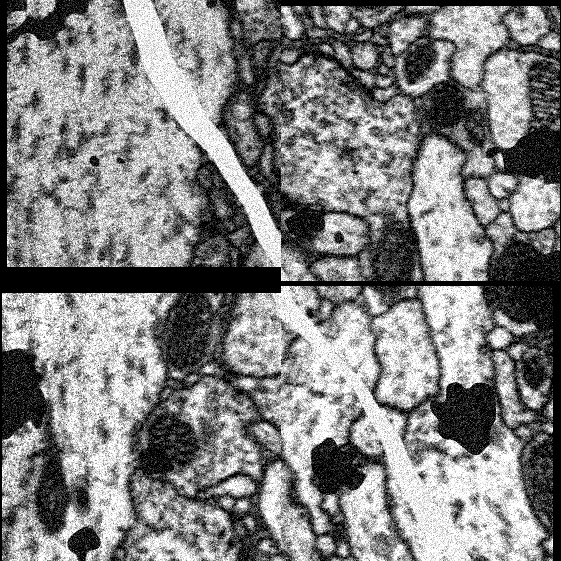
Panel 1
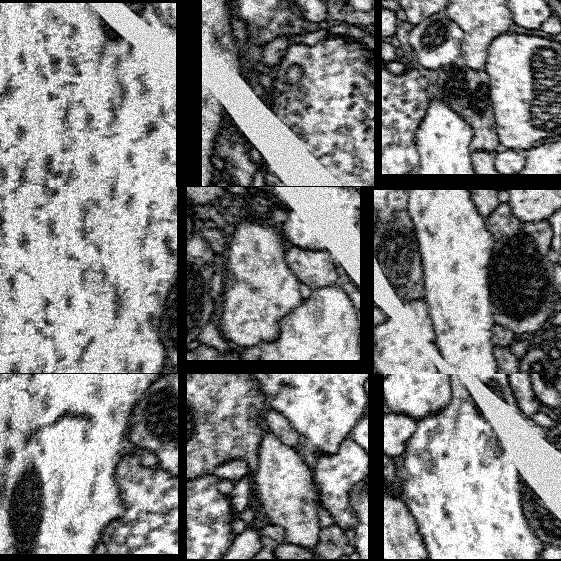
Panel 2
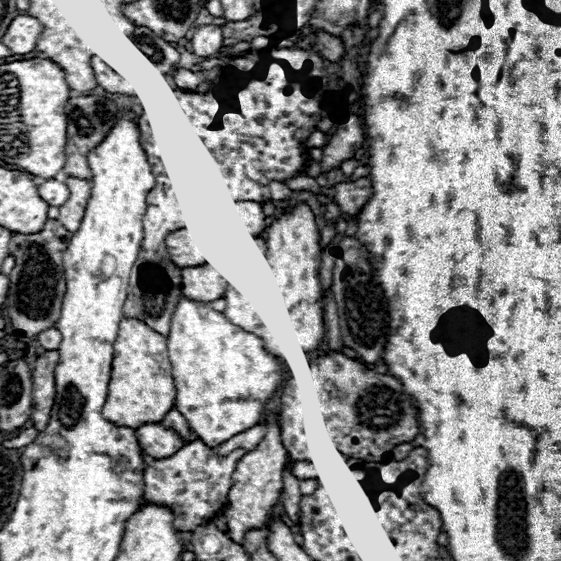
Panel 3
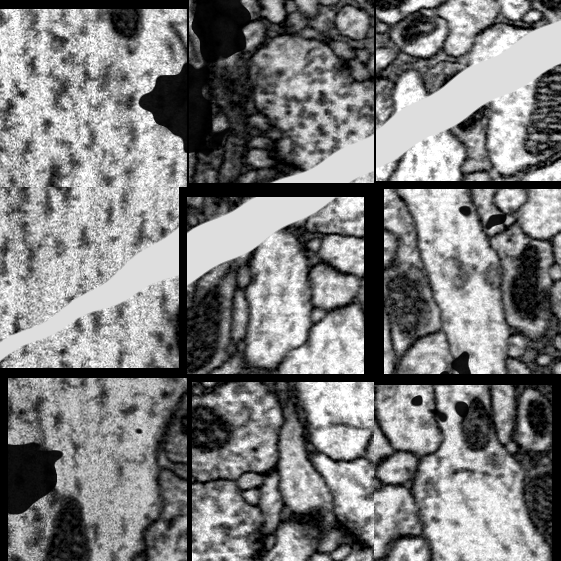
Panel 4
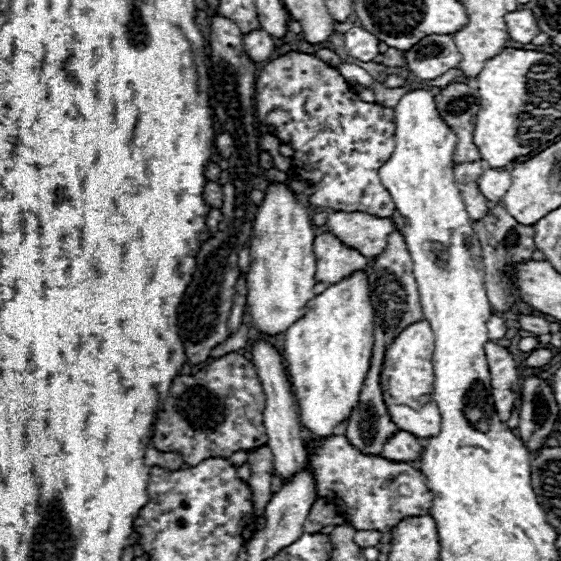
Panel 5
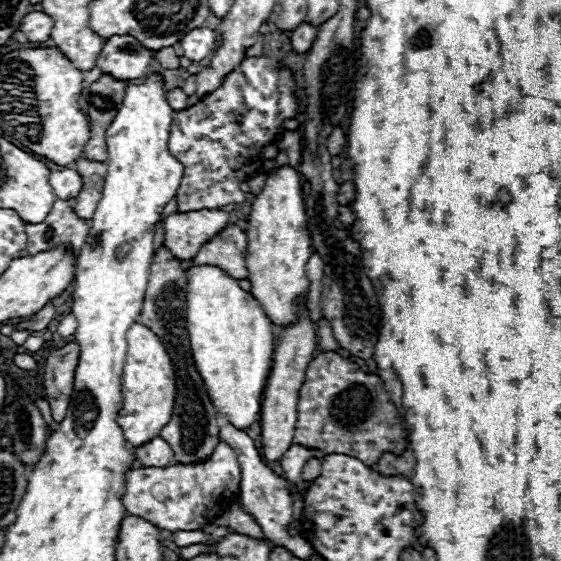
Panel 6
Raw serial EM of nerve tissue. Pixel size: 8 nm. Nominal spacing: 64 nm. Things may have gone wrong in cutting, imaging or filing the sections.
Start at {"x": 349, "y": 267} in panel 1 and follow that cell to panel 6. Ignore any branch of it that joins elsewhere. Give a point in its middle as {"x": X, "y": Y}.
{"x": 227, "y": 250}

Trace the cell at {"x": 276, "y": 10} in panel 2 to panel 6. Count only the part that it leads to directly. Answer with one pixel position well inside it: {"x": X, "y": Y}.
{"x": 323, "y": 1}

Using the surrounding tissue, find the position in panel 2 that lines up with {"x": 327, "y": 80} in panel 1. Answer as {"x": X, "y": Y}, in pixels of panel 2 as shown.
{"x": 352, "y": 62}

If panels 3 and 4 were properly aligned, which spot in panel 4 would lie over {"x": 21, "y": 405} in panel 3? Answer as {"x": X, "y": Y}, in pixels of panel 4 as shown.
{"x": 525, "y": 422}

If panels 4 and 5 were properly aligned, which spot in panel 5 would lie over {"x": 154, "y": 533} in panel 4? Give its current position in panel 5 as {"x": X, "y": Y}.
{"x": 142, "y": 522}

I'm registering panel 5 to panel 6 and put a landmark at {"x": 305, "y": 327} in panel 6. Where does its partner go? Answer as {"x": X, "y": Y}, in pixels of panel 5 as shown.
{"x": 255, "y": 327}

